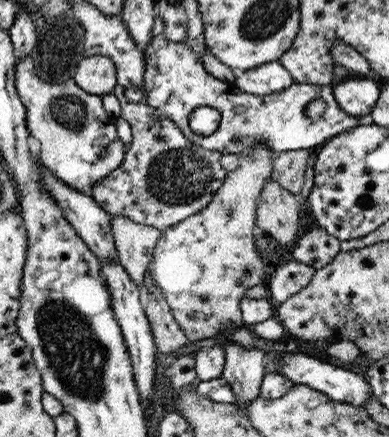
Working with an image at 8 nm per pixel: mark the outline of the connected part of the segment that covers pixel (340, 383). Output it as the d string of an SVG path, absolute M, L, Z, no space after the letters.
M284 353L278 373L288 377L294 384L309 386L317 391L325 392L325 395L336 399L338 402L352 403L354 406L366 405L370 395L373 394L365 377L307 354Z

